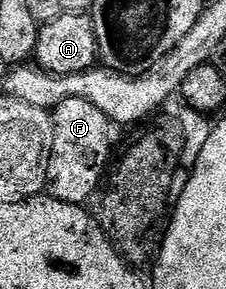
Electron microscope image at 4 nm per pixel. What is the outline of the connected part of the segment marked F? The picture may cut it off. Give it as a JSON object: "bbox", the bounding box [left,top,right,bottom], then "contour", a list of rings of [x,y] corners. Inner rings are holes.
{"bbox":[46,98,116,206],"contour":[[[69,98],[55,106],[52,117],[54,135],[46,177],[49,197],[77,206],[89,203],[89,198],[97,192],[98,185],[100,190],[107,177],[111,165],[110,153],[114,150],[116,124],[104,116],[96,104],[88,104],[88,100],[79,98]]]}

